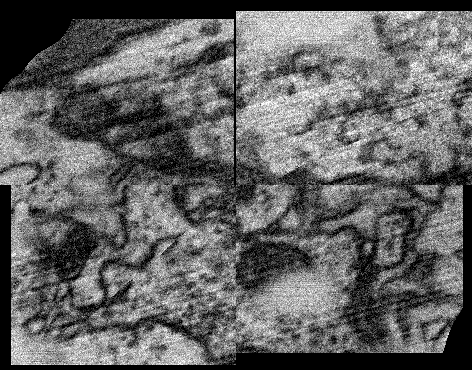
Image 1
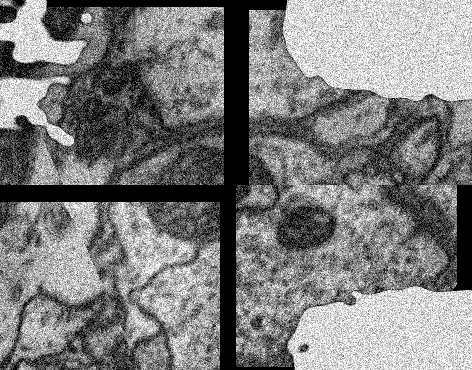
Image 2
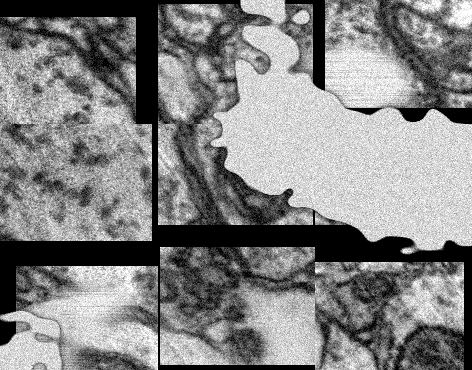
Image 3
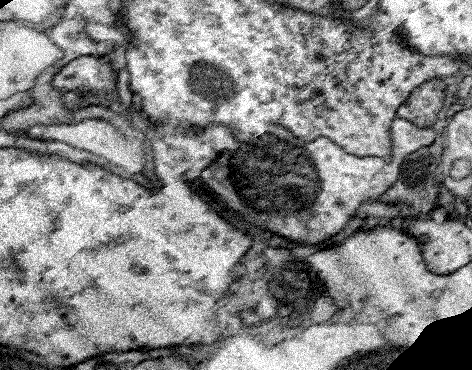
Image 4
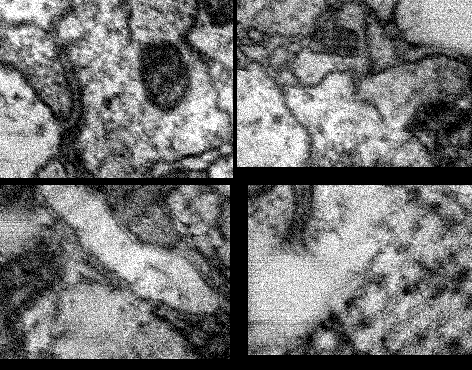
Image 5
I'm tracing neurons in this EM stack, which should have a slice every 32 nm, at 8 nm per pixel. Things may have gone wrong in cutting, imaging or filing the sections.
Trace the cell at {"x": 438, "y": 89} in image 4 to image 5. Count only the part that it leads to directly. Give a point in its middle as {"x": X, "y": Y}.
{"x": 284, "y": 76}

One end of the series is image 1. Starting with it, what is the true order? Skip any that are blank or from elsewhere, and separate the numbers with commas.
1, 5, 3, 2, 4

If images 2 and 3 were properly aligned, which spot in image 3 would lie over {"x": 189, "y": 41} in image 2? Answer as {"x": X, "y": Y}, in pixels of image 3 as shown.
{"x": 106, "y": 218}

